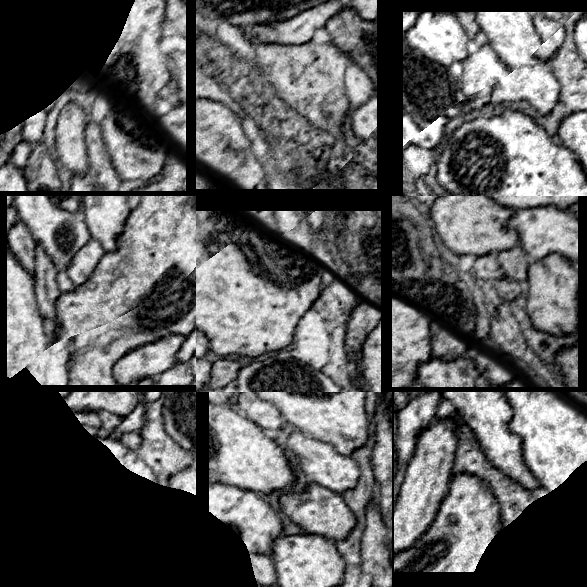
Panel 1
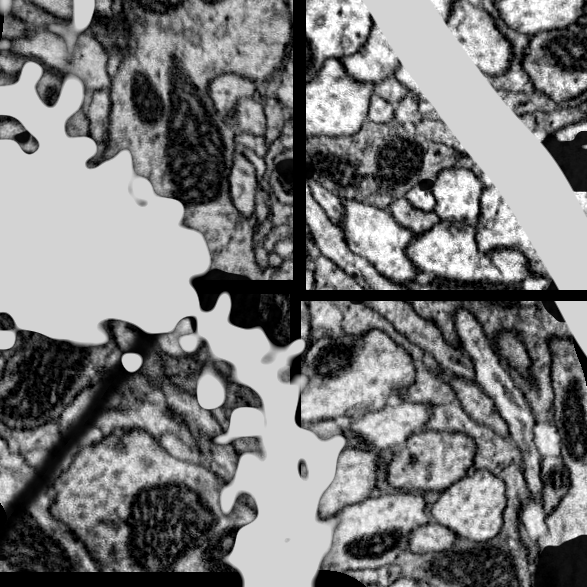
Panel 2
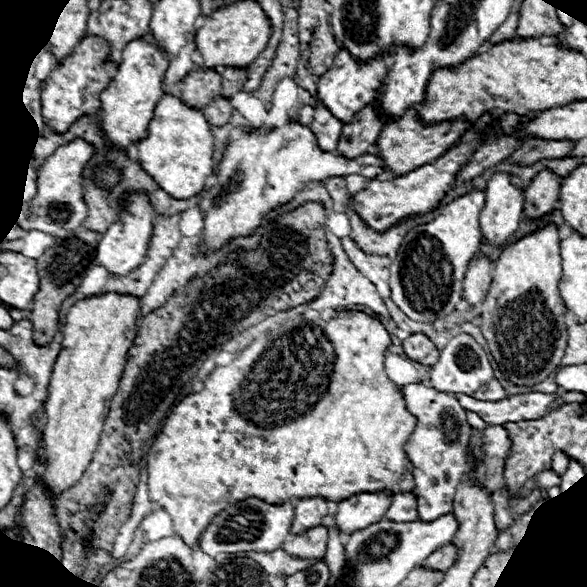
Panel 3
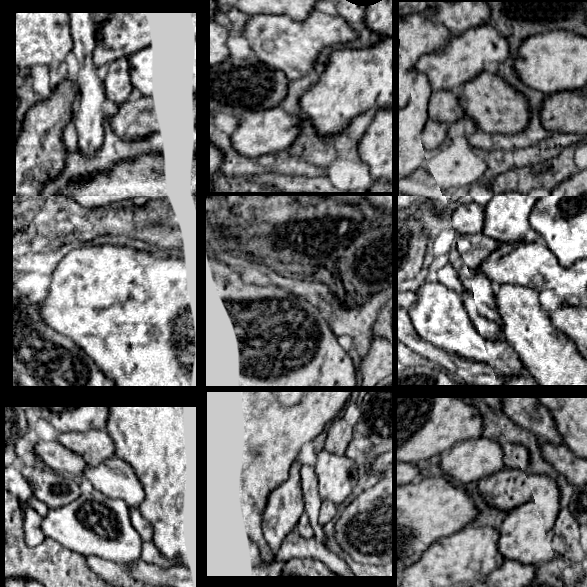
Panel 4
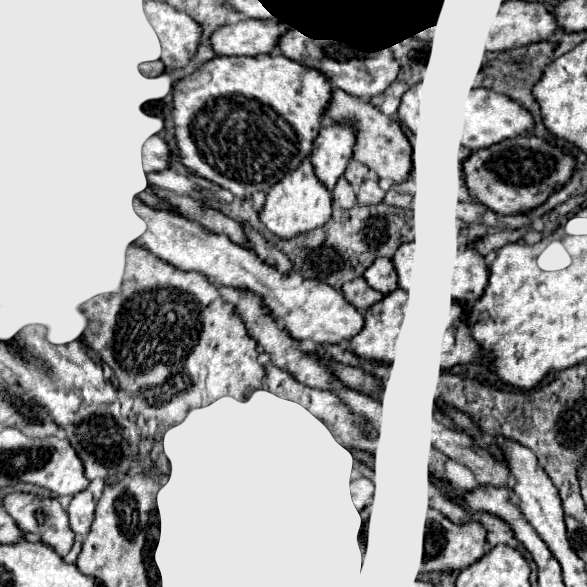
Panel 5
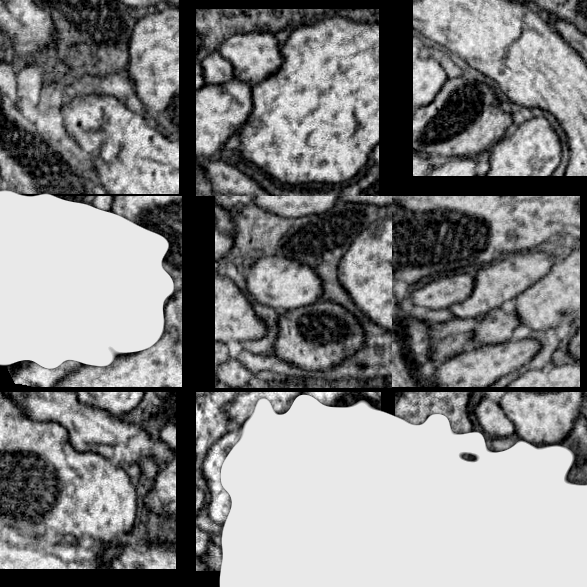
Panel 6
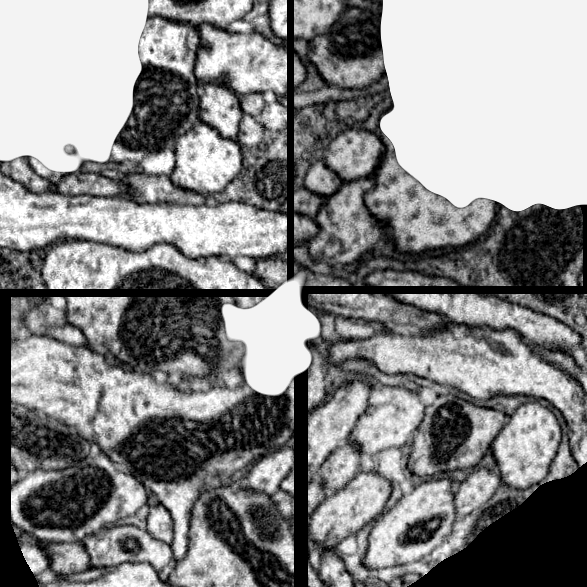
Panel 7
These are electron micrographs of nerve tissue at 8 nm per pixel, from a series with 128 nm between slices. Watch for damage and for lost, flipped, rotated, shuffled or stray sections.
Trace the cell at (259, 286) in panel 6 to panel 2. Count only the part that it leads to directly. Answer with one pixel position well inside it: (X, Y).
(531, 2)

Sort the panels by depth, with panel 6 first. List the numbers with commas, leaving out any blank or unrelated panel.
6, 7, 5, 2, 1, 4, 3

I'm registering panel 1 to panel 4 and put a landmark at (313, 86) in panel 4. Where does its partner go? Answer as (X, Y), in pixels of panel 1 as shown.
(493, 136)

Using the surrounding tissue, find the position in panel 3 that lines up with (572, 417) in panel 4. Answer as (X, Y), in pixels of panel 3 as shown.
(536, 132)

